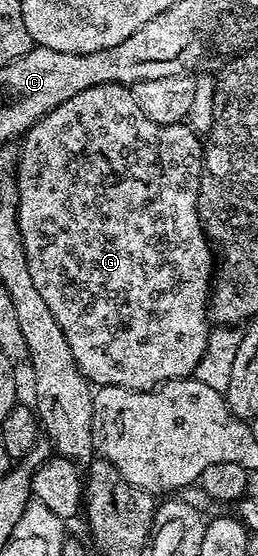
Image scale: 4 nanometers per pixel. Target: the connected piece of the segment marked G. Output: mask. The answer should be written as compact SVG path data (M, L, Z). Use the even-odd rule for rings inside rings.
M116 83L88 87L88 91L72 95L72 99L60 103L60 107L44 115L44 119L36 122L21 138L18 159L18 226L22 236L22 250L28 259L28 271L32 275L32 283L36 283L36 291L40 291L44 303L48 303L48 311L56 315L56 323L60 323L68 347L72 347L72 355L79 371L95 386L115 385L139 391L157 389L167 381L189 378L201 357L206 354L206 344L212 330L208 306L212 278L216 273L216 253L202 230L195 202L178 201L178 168L201 158L203 148L199 134L189 124L152 123L152 119L140 111L140 103L136 103L129 88Z

